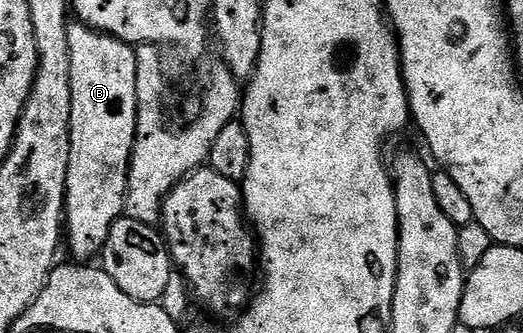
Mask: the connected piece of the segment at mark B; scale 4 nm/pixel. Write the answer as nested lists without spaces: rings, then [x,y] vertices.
[[[71,22],[67,25],[69,38],[69,78],[73,86],[73,110],[71,111],[71,133],[69,134],[69,174],[65,186],[65,244],[71,247],[71,252],[76,261],[91,262],[102,253],[105,242],[109,238],[109,230],[124,215],[127,206],[127,183],[129,182],[129,166],[135,145],[135,131],[137,130],[137,58],[136,49],[132,45],[119,40],[115,36],[108,36],[105,32],[97,32],[94,28],[87,27],[82,22]]]

